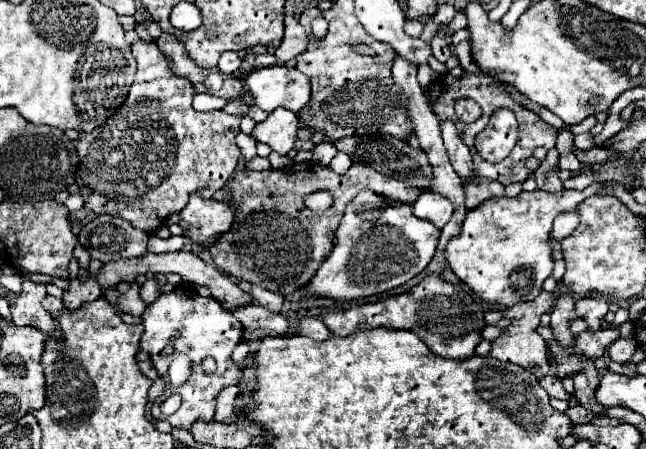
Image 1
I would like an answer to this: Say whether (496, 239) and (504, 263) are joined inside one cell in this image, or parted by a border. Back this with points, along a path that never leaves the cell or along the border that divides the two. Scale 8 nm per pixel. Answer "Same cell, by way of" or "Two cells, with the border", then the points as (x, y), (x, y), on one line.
Same cell, by way of (498, 248)

